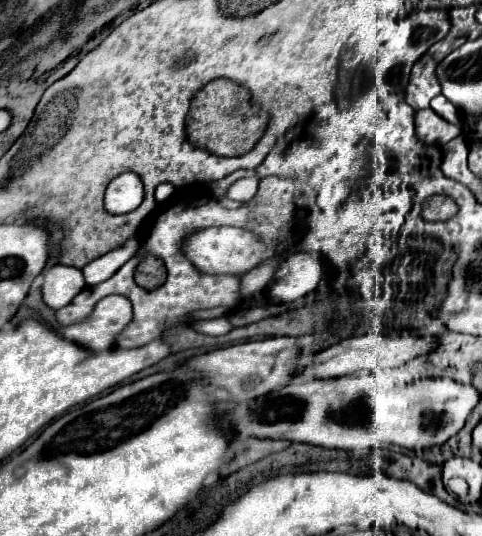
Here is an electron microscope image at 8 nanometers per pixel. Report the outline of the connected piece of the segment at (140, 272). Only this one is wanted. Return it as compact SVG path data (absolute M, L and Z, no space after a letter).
M146 256L136 268L136 282L146 290L158 288L164 280L166 280L166 268L164 262L156 256Z

